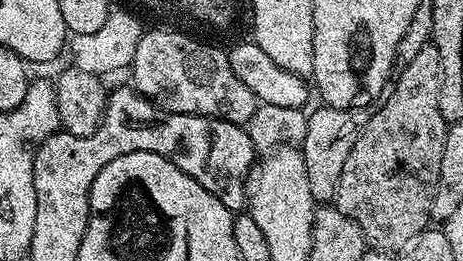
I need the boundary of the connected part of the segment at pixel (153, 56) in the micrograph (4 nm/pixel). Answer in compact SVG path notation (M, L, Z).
M160 32L159 35L147 36L143 45L137 47L137 53L129 66L129 73L131 73L132 81L130 82L134 90L171 115L200 115L245 125L260 105L259 98L253 93L253 89L249 89L249 85L245 85L245 81L241 81L241 77L233 73L230 54L223 47L214 51L171 33L163 35L163 32Z

